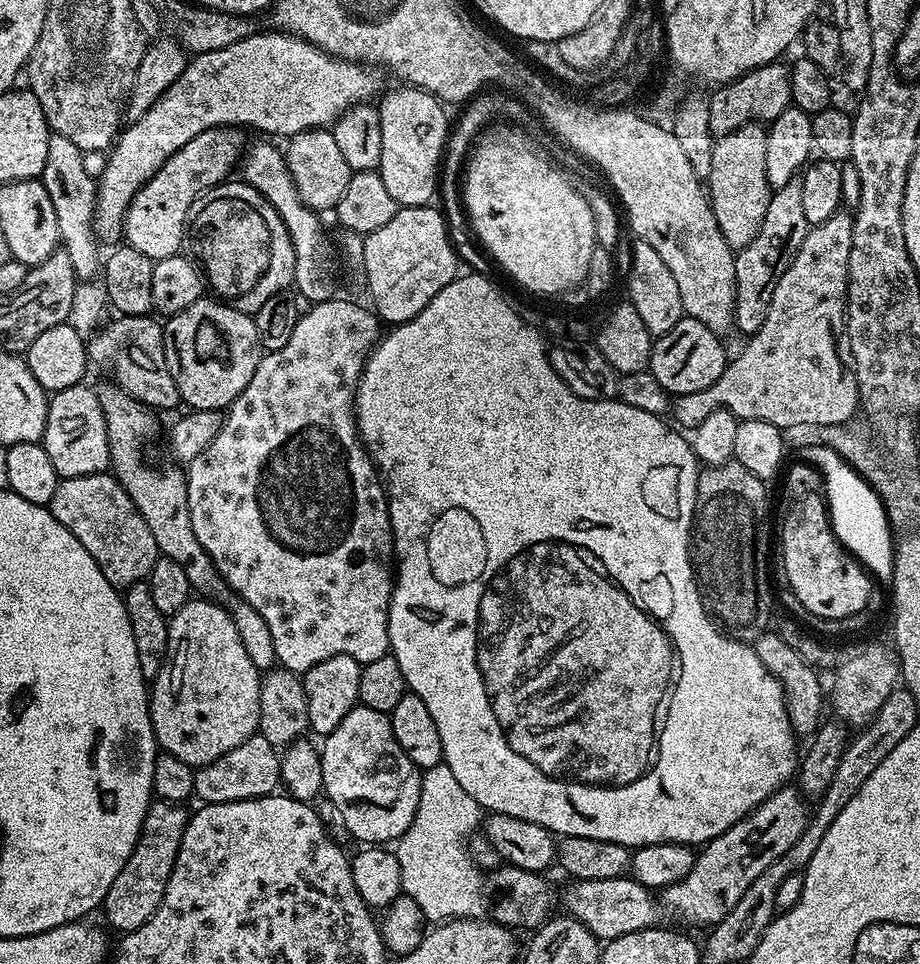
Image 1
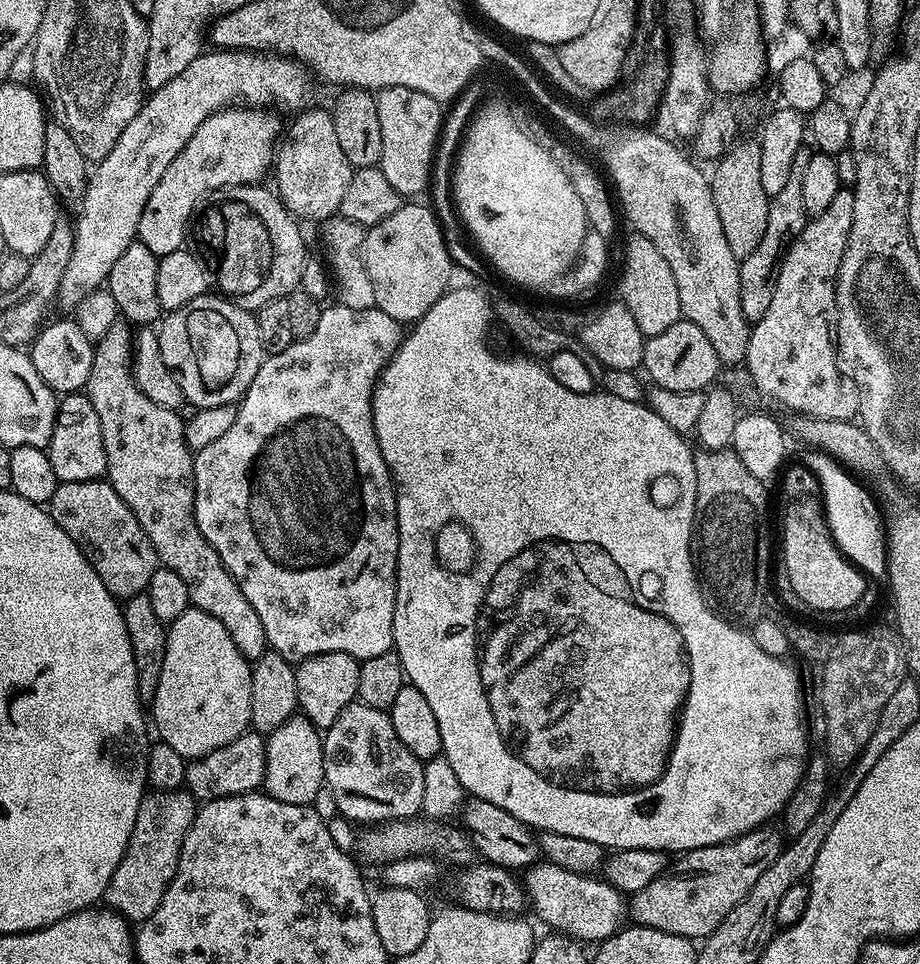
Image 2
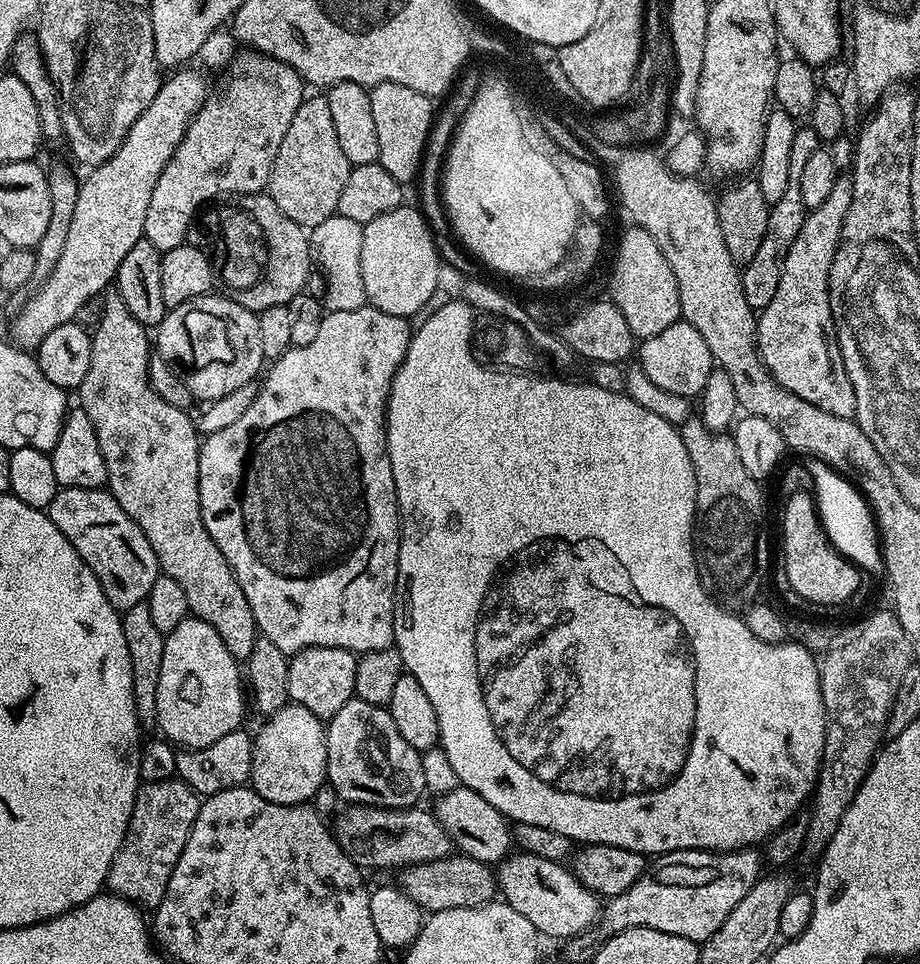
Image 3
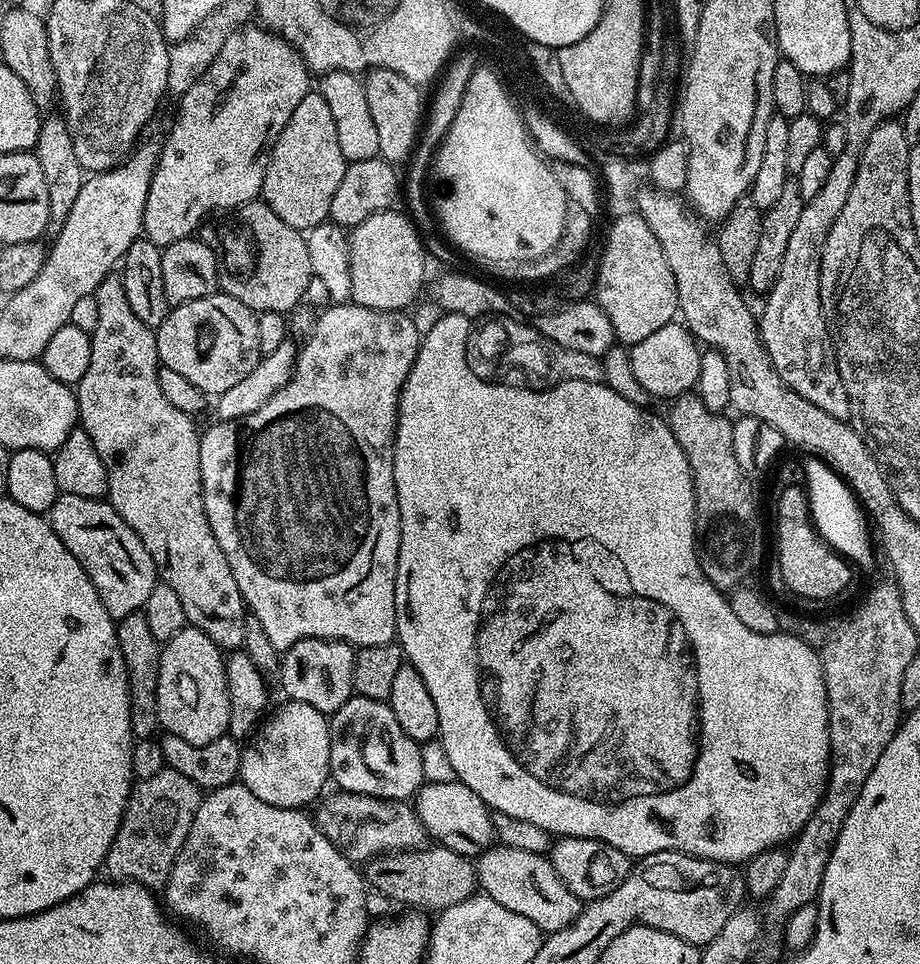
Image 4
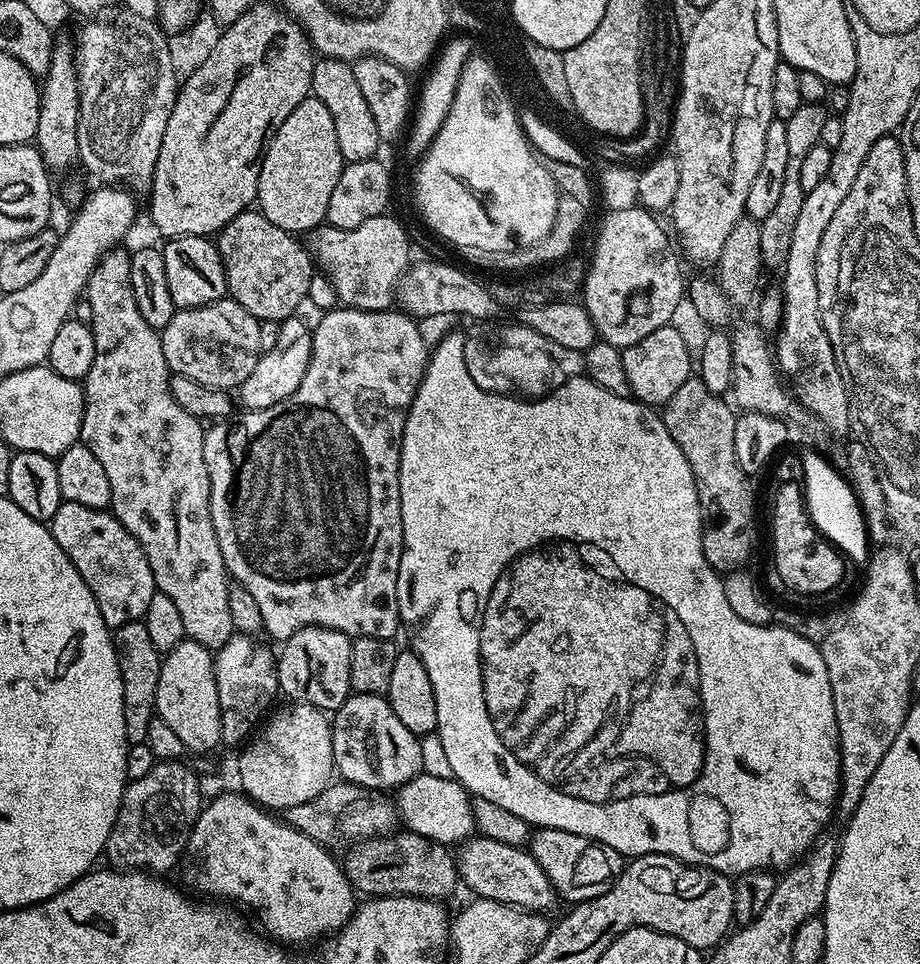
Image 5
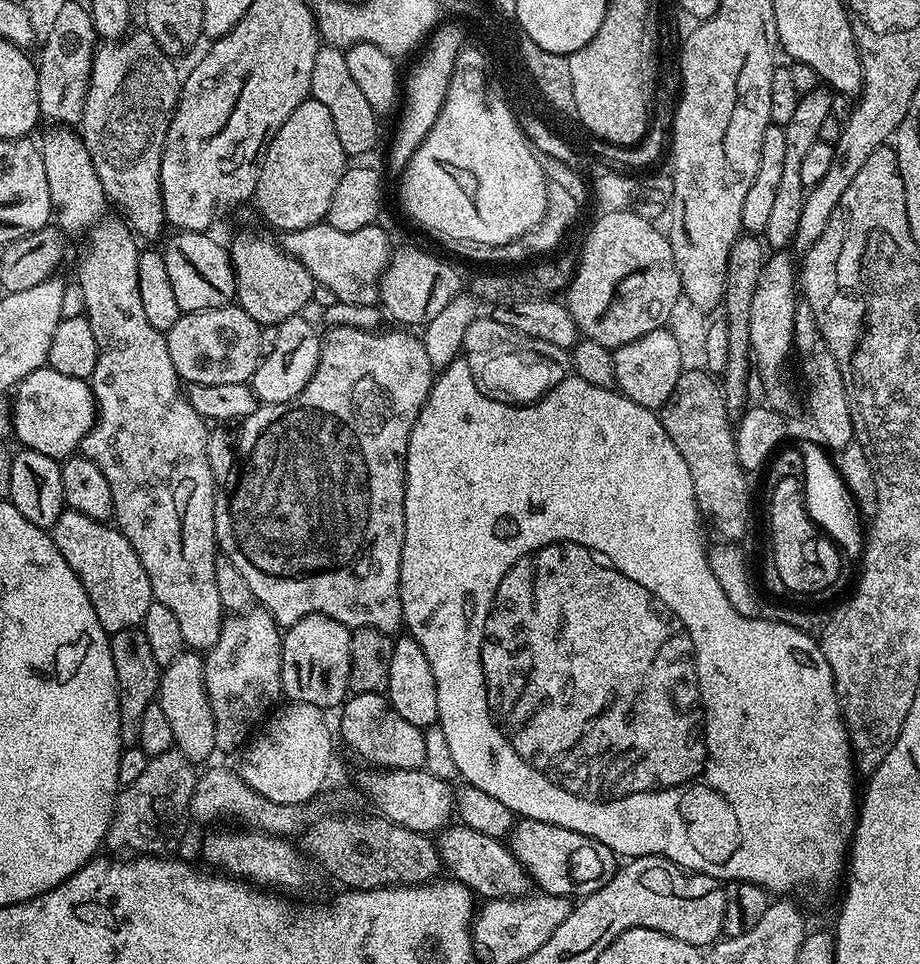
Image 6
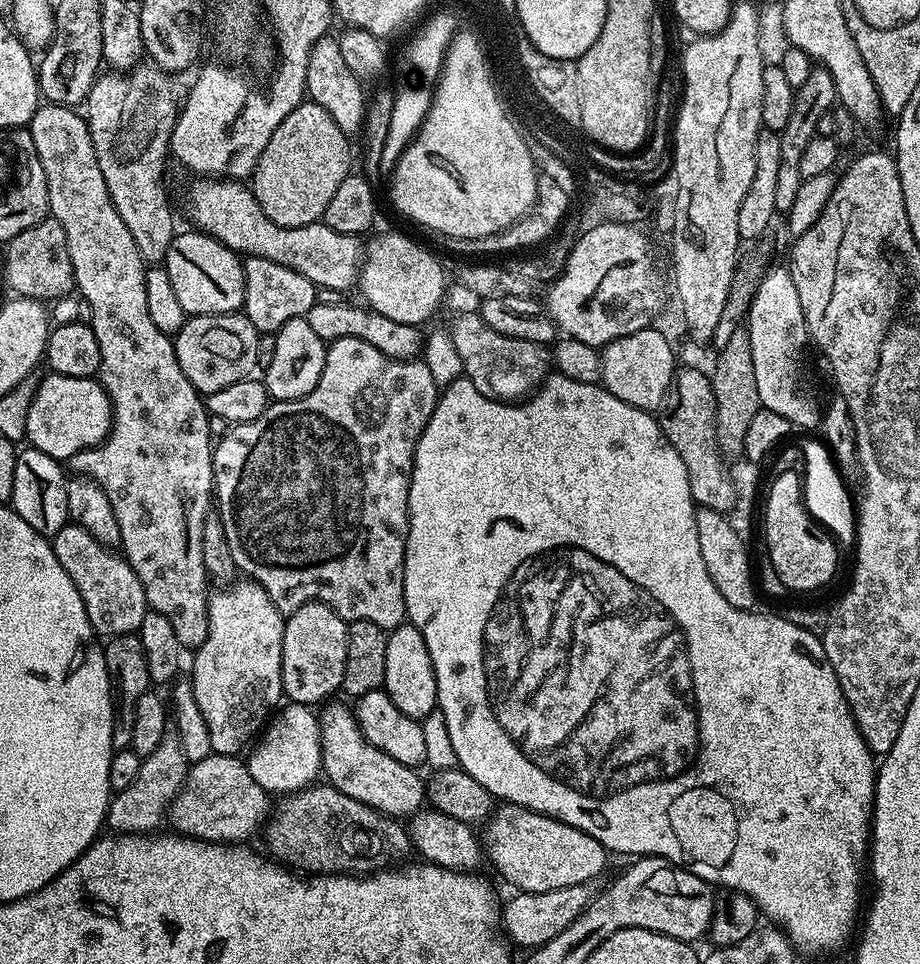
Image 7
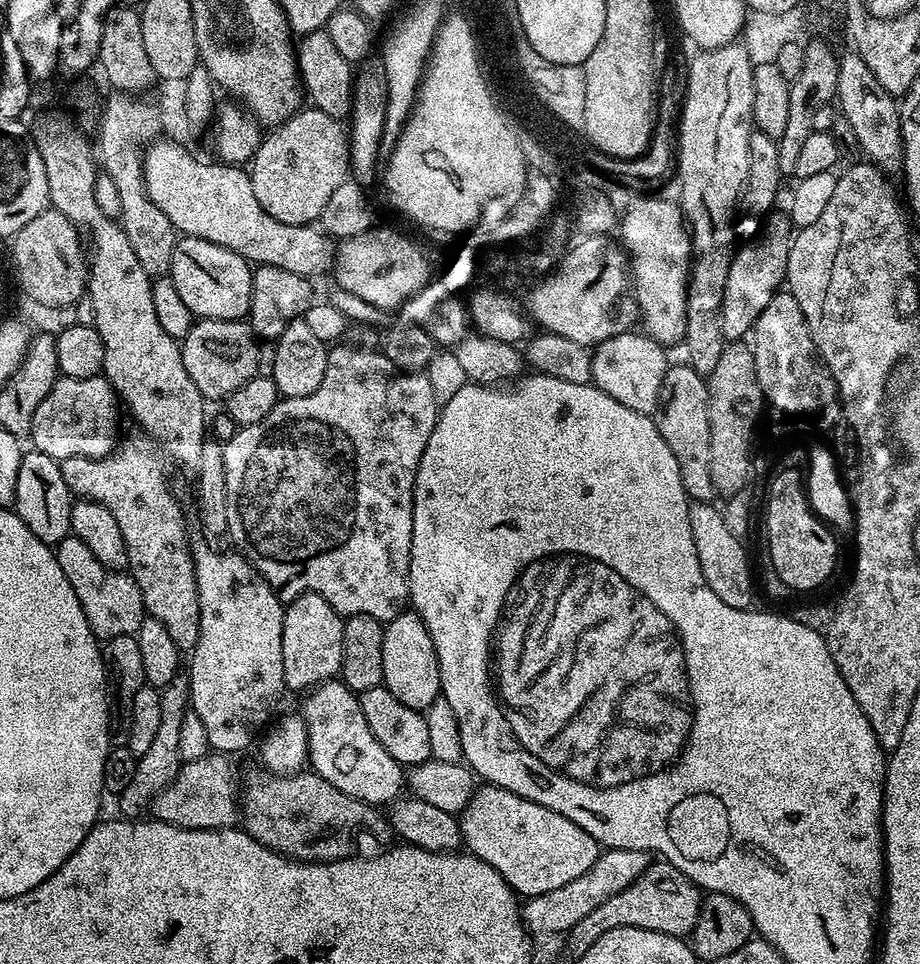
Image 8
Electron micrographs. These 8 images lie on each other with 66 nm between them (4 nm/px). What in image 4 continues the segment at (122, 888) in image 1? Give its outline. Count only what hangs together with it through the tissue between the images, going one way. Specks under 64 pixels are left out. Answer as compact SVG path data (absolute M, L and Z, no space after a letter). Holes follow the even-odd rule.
M164 767L154 778L136 780L128 796L128 808L124 811L118 834L110 846L104 868L116 882L141 884L143 888L163 889L168 883L168 876L176 856L190 834L194 814L202 799L202 790L186 774Z

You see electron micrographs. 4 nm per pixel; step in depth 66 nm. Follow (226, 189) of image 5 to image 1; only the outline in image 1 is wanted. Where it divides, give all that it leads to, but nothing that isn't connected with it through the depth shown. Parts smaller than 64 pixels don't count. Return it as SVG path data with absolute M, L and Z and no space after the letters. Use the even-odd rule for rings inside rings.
M235 127L211 128L198 138L190 138L178 154L171 156L163 166L134 194L130 206L126 210L126 218L122 229L123 239L127 247L138 250L138 254L146 254L153 262L162 258L170 258L181 251L180 243L186 240L188 227L188 211L209 188L223 184L229 179L232 167L237 167L246 143L239 136Z

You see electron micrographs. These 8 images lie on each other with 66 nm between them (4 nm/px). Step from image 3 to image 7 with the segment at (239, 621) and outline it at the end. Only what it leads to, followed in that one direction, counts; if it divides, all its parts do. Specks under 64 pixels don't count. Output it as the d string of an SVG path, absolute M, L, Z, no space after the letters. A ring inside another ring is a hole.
M41 103L36 109L34 118L26 130L30 138L34 138L34 150L38 150L38 162L42 162L42 170L46 174L46 190L48 191L48 211L51 219L56 220L66 230L66 242L70 250L70 262L72 263L72 278L75 287L80 288L88 308L92 311L90 323L94 330L94 338L98 338L98 350L100 351L100 370L98 379L100 385L106 390L109 402L112 403L112 431L106 439L94 448L84 448L78 454L74 454L70 461L70 467L76 476L86 476L94 481L102 490L106 490L106 498L110 498L110 506L114 506L114 518L118 518L118 530L120 531L119 547L122 555L130 562L130 566L138 574L138 582L142 582L142 590L146 594L146 602L151 611L163 614L170 621L170 627L174 629L174 635L178 638L181 649L195 650L206 642L208 637L208 597L210 595L210 577L204 565L204 551L202 550L202 534L204 523L210 514L210 505L214 500L214 481L212 479L212 450L214 442L207 430L208 410L201 393L182 374L182 366L176 361L176 345L173 337L168 336L150 318L150 310L146 307L146 280L144 273L146 265L138 246L134 246L134 237L130 235L130 229L126 222L118 214L118 210L112 205L110 194L106 190L106 178L102 178L102 169L98 166L98 154L94 154L94 142L90 138L88 121L83 115L79 116L76 108L66 108L61 104Z

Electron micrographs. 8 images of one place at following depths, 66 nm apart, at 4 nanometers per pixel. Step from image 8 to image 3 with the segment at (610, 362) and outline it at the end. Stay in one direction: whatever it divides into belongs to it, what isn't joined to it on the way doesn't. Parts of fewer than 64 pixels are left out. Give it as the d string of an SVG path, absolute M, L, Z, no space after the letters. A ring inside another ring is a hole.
M679 319L675 324L666 326L662 334L647 337L641 344L644 345L641 348L639 345L638 363L654 386L662 386L662 390L670 390L670 394L682 394L689 398L700 396L714 369L714 361L709 346L694 326Z

